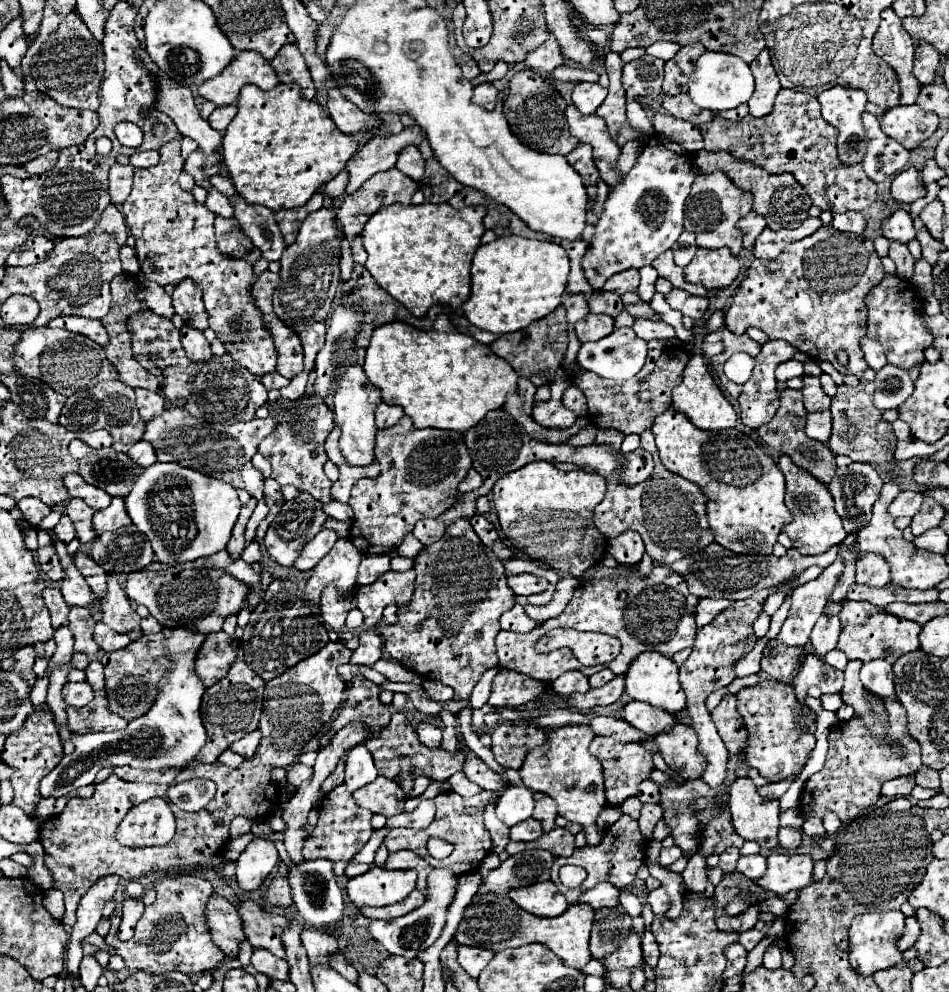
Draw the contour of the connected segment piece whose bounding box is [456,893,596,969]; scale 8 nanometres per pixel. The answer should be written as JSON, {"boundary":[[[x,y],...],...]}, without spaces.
{"boundary":[[[478,893],[464,911],[464,919],[460,921],[460,927],[456,931],[456,941],[460,945],[488,947],[494,953],[536,941],[550,947],[568,967],[582,969],[592,959],[590,949],[588,949],[588,939],[590,939],[590,929],[594,923],[594,913],[596,911],[590,909],[590,905],[576,903],[576,905],[570,905],[558,917],[538,917],[520,909],[510,897],[498,899],[490,893],[488,895]]]}

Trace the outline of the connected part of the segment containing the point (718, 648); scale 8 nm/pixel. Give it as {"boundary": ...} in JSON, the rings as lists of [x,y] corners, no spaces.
{"boundary":[[[782,585],[772,587],[772,589],[762,589],[762,593],[754,593],[754,597],[748,597],[744,601],[734,603],[732,609],[722,611],[712,623],[700,627],[698,633],[696,633],[696,641],[694,641],[692,653],[686,659],[686,663],[680,667],[680,683],[682,683],[682,689],[684,689],[686,699],[688,699],[688,707],[686,707],[688,719],[690,719],[692,729],[698,735],[698,753],[704,755],[704,759],[706,759],[706,769],[702,773],[702,779],[708,785],[712,785],[712,789],[722,789],[722,777],[726,775],[728,751],[726,751],[722,739],[716,733],[716,727],[714,727],[714,723],[710,719],[710,713],[704,707],[704,701],[706,701],[706,697],[712,691],[718,691],[718,689],[722,689],[722,687],[726,687],[726,685],[730,685],[734,681],[736,675],[734,675],[732,663],[738,657],[746,655],[756,645],[756,635],[752,631],[752,621],[762,613],[764,599],[770,593],[778,591],[780,587]]]}

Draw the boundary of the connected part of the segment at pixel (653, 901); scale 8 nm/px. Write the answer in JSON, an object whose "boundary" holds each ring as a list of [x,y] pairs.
{"boundary":[[[659,887],[649,893],[648,905],[652,907],[652,911],[654,911],[656,915],[668,911],[668,907],[670,907],[670,897],[668,897],[668,893],[666,893],[663,887]]]}

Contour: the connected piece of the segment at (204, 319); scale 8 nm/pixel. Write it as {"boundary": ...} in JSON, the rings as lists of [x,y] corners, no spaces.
{"boundary":[[[180,281],[172,293],[172,305],[176,313],[192,329],[204,331],[208,327],[208,315],[202,303],[202,291],[192,281]]]}

